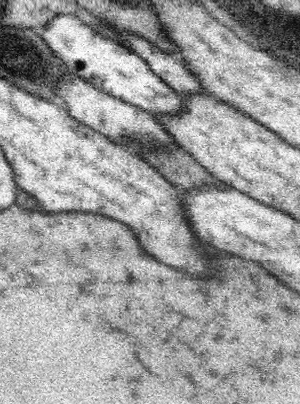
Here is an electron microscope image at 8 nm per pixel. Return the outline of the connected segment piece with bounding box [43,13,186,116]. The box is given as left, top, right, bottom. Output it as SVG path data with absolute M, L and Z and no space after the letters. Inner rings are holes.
M64 13L56 15L45 27L43 39L58 55L71 74L91 82L98 90L111 94L127 104L147 110L154 116L174 116L186 108L179 93L168 86L148 63L132 53L124 44L96 33L90 25L77 16Z

